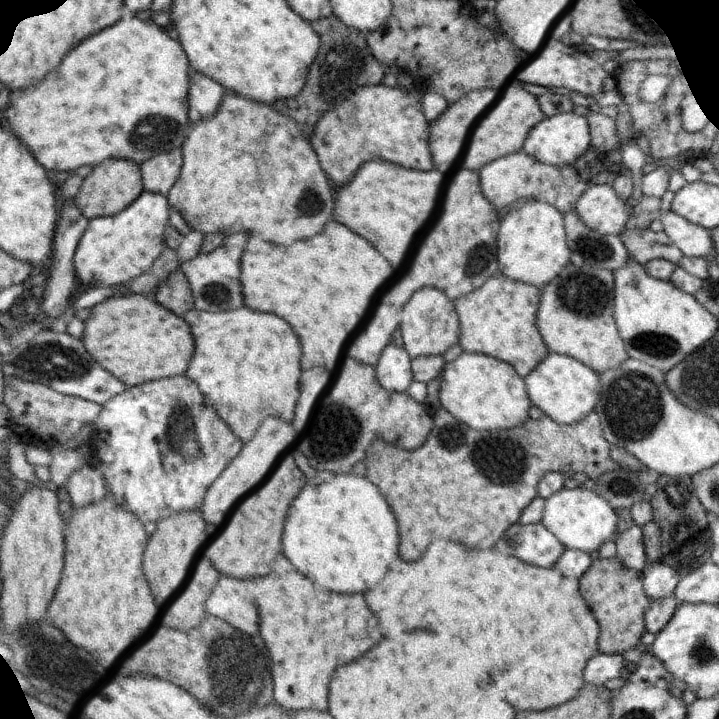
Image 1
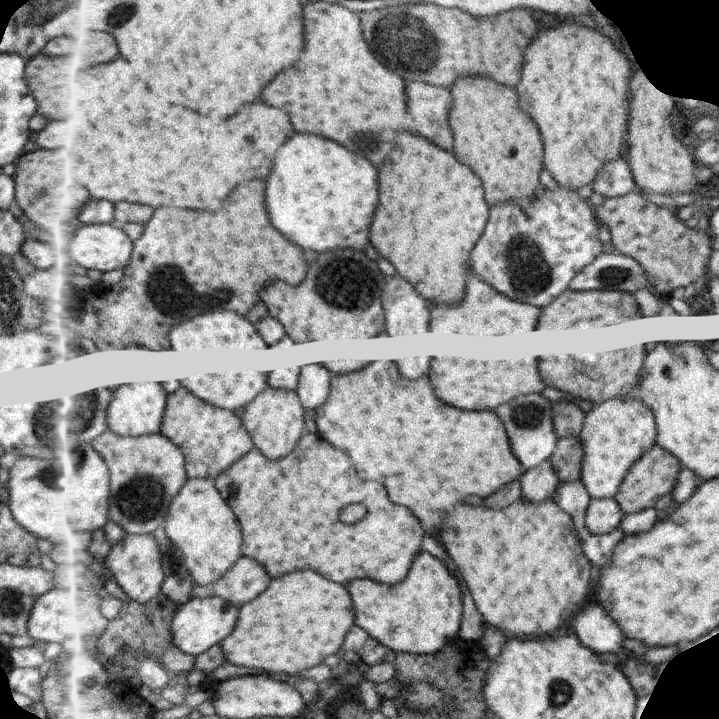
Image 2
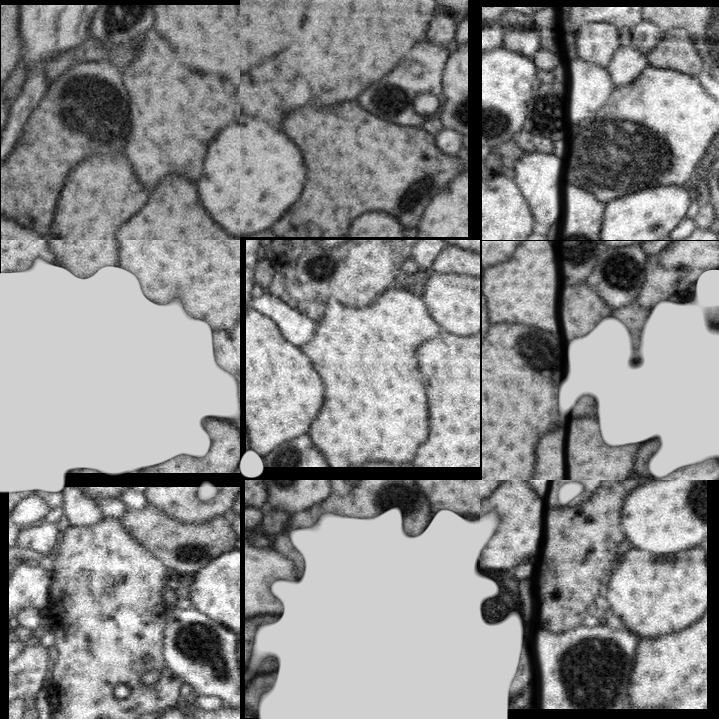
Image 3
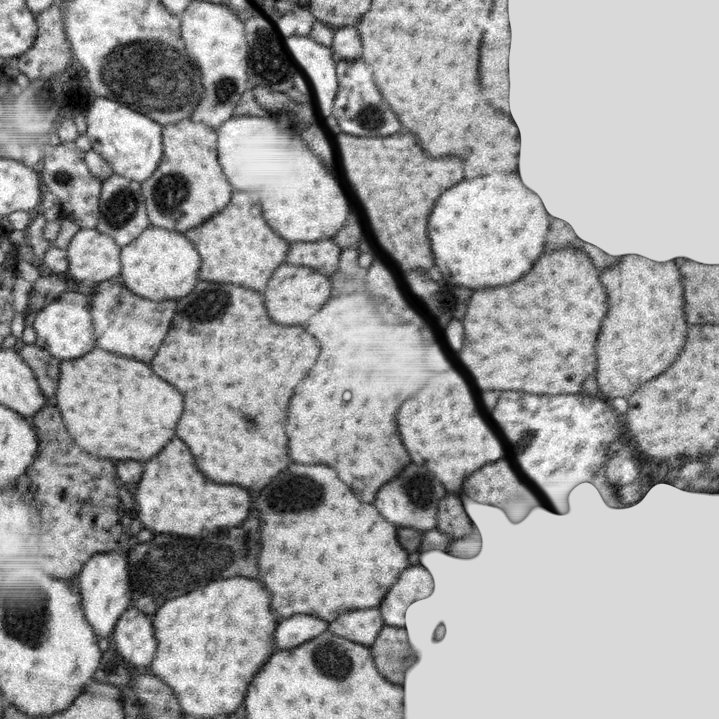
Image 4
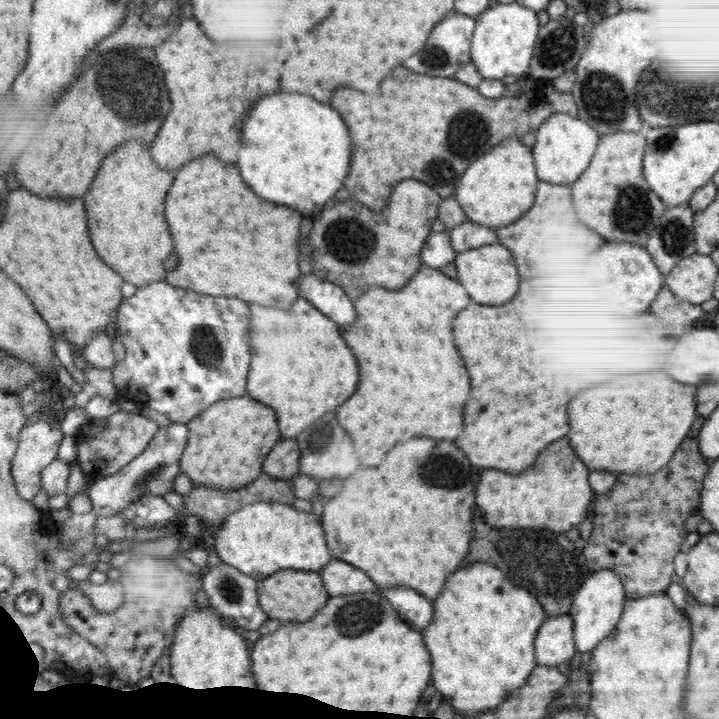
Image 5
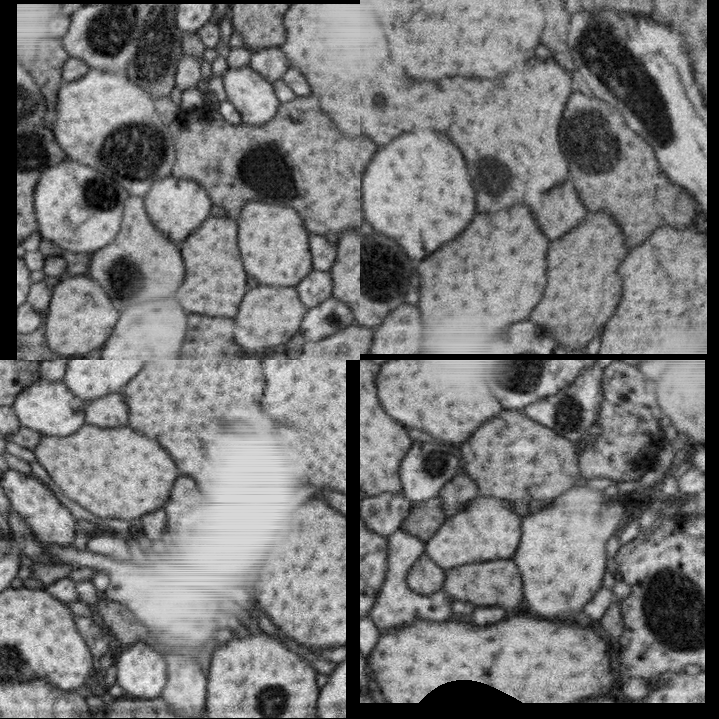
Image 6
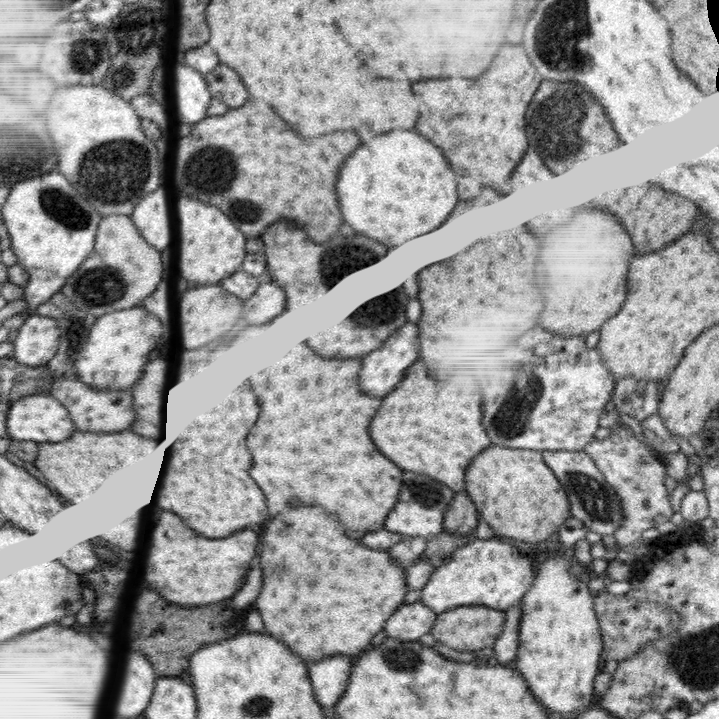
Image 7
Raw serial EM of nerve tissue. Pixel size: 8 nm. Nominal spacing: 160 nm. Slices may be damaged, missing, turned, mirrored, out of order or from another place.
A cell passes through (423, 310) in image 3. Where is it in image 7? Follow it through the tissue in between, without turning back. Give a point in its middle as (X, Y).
(311, 449)

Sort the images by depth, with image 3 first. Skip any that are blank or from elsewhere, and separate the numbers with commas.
3, 4, 5, 1, 7, 2, 6

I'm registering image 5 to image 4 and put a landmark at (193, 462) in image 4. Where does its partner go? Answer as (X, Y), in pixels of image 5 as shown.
(540, 453)

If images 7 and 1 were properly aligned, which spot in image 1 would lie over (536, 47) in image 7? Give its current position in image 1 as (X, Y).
(291, 713)

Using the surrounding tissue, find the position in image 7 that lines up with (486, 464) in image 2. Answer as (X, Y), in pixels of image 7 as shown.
(361, 509)

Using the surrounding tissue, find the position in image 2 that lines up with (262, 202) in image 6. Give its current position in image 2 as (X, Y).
(191, 332)

